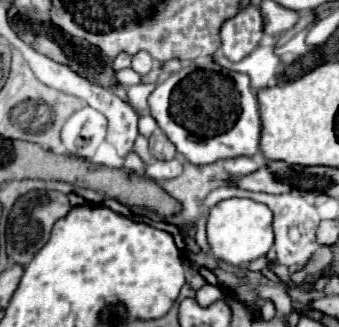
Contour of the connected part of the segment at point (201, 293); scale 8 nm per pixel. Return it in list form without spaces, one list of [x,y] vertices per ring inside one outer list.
[[[204,284],[204,286],[196,292],[196,302],[198,302],[200,306],[210,306],[210,304],[214,304],[216,300],[222,300],[222,298],[224,298],[222,290],[220,290],[218,286],[214,286],[214,284]]]

